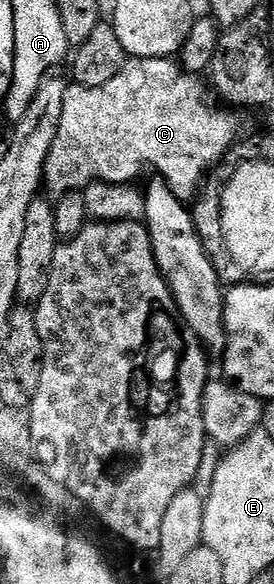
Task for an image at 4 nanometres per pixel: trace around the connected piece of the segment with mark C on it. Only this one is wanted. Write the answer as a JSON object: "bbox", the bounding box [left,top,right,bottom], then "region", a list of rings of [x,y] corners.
{"bbox":[42,57,238,203],"region":[[[130,57],[123,65],[123,69],[114,79],[100,87],[86,87],[71,84],[64,95],[64,112],[60,115],[60,127],[56,135],[56,143],[52,143],[52,151],[48,151],[46,166],[42,172],[45,192],[50,192],[51,198],[63,197],[65,193],[85,190],[86,186],[96,181],[112,183],[113,185],[128,185],[137,182],[137,177],[151,165],[157,176],[168,183],[168,187],[184,203],[190,203],[197,198],[205,180],[210,176],[213,168],[218,162],[226,158],[226,154],[234,148],[238,137],[238,125],[225,113],[225,108],[217,109],[214,106],[215,98],[208,88],[207,82],[201,76],[187,73],[177,60],[169,57]]]}

